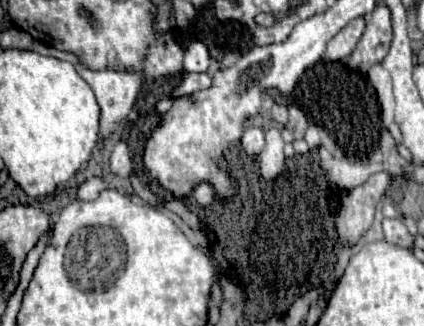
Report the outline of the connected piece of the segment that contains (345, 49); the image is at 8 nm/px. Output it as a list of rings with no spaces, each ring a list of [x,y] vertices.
[[[363,18],[351,20],[339,34],[335,34],[329,40],[327,50],[325,50],[325,58],[333,60],[333,62],[345,60],[351,54],[351,50],[355,48],[355,42],[359,42],[363,30],[365,30],[365,20]]]

